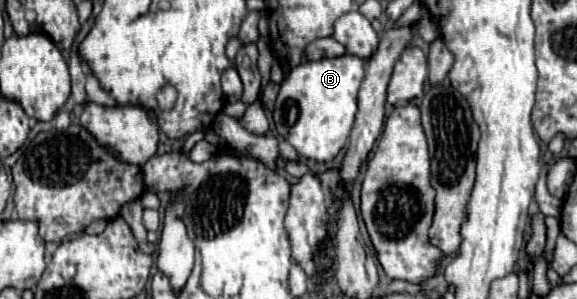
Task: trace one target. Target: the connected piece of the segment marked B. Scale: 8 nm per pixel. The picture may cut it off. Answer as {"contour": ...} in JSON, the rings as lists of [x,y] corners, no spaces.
{"contour":[[[341,55],[335,59],[303,61],[289,71],[281,83],[275,101],[275,127],[289,141],[299,155],[313,161],[333,161],[345,147],[351,123],[357,113],[357,91],[365,77],[365,61],[355,55]]]}

